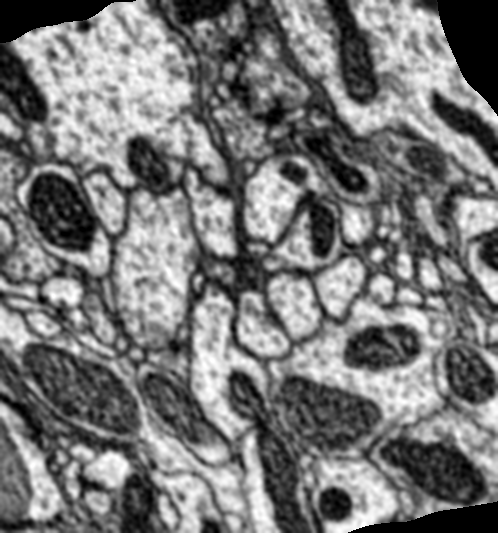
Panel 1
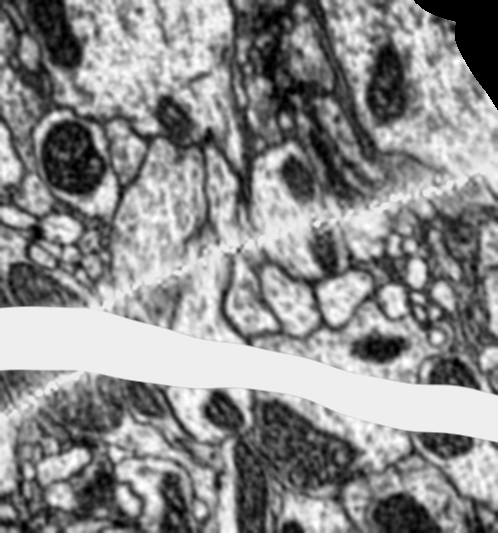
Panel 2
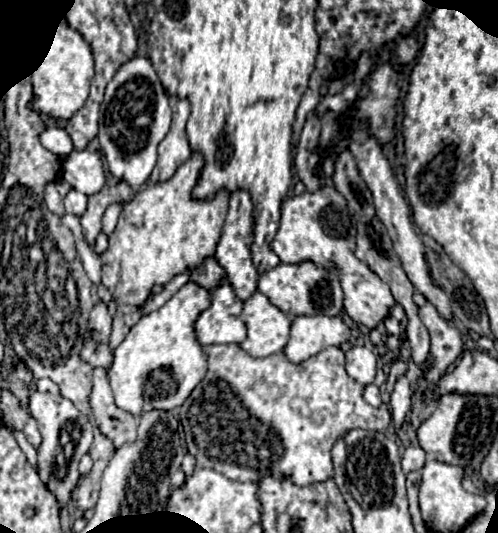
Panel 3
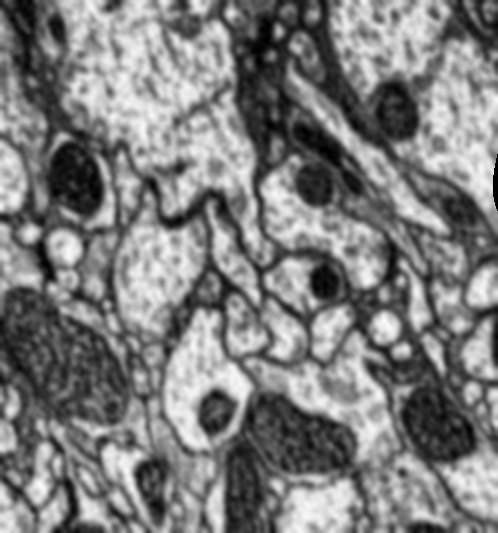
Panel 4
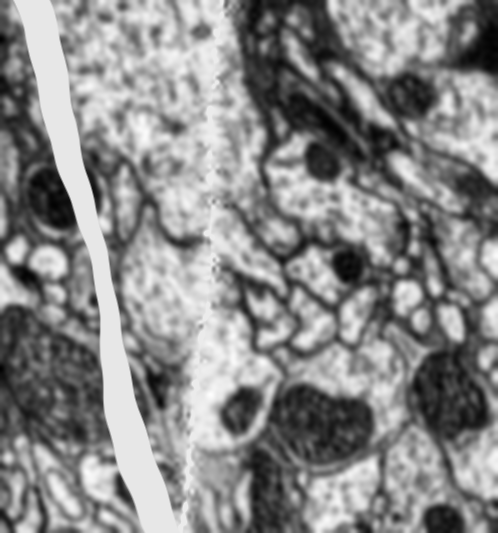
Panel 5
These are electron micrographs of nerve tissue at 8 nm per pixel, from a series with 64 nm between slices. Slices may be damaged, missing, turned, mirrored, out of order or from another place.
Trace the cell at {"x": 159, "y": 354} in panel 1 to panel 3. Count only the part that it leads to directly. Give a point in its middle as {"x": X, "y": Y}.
{"x": 125, "y": 317}

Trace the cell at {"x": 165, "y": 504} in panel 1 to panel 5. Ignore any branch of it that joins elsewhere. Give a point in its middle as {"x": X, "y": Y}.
{"x": 107, "y": 517}

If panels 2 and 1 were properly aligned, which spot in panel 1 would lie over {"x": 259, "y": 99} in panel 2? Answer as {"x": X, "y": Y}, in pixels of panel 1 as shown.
{"x": 236, "y": 125}

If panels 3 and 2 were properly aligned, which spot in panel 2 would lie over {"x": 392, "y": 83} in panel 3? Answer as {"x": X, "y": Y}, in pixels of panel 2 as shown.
{"x": 307, "y": 16}

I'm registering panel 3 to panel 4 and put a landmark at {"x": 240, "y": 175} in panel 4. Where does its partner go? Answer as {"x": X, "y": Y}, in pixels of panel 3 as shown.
{"x": 270, "y": 190}

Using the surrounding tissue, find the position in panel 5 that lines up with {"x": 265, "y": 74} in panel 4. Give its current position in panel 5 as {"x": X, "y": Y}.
{"x": 268, "y": 52}

